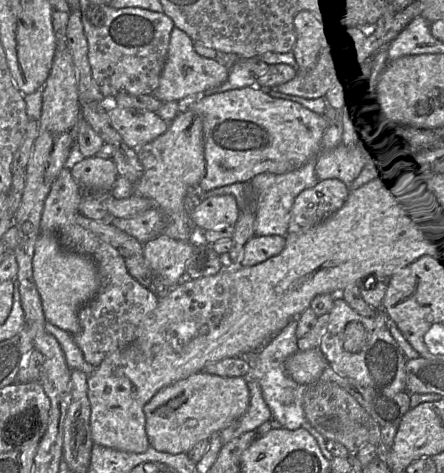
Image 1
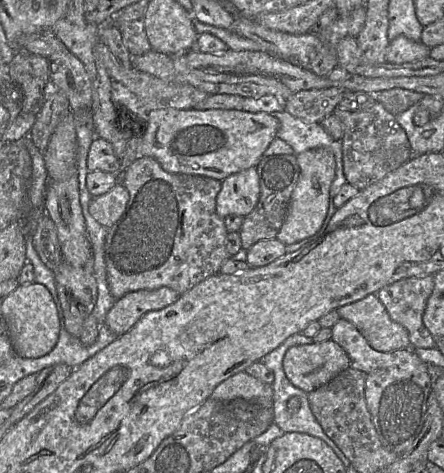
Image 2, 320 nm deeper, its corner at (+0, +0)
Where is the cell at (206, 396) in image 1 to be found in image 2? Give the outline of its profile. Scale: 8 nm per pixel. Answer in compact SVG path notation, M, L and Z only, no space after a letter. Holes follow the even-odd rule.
M241 371L221 382L212 392L211 399L228 401L245 399L263 407L273 407L273 388L245 371Z

